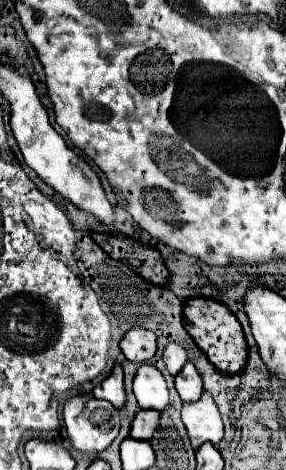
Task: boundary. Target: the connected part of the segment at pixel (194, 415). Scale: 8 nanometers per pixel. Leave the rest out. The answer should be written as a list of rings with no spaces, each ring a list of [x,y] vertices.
[[[203,392],[203,396],[193,404],[183,404],[181,410],[183,424],[187,428],[193,450],[199,450],[205,442],[217,446],[223,438],[223,422],[219,410],[211,398],[211,394]]]

